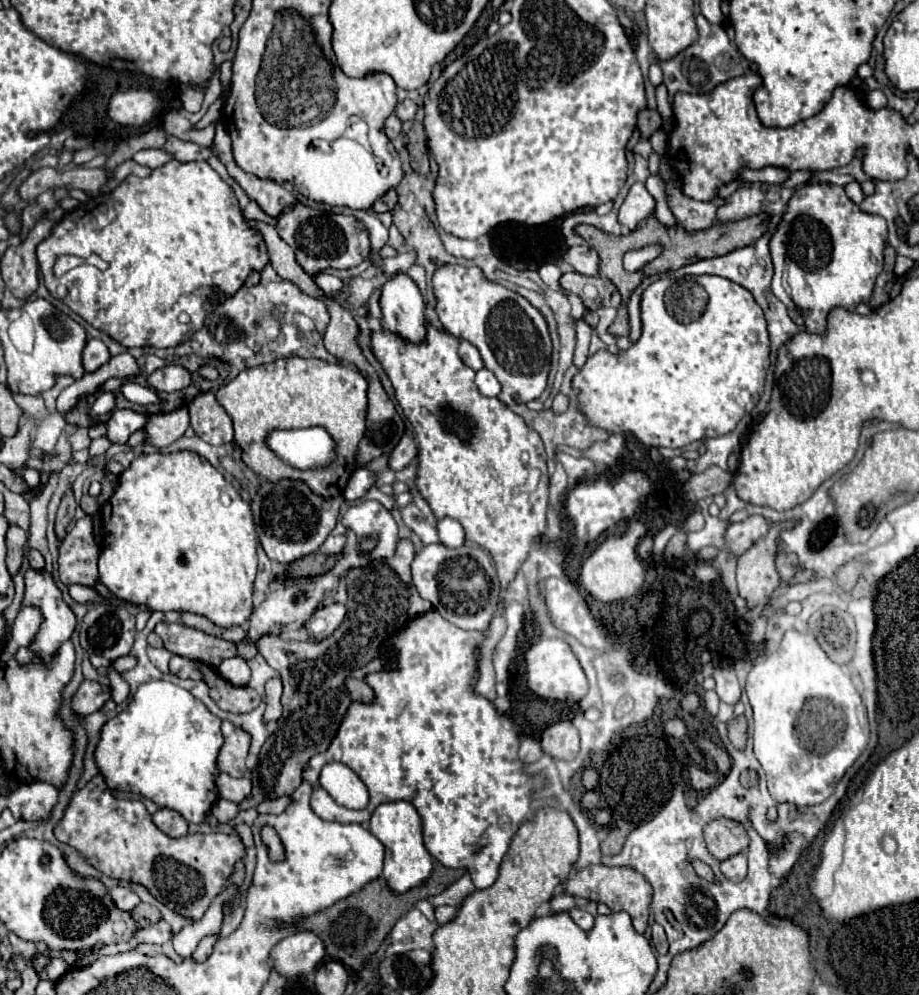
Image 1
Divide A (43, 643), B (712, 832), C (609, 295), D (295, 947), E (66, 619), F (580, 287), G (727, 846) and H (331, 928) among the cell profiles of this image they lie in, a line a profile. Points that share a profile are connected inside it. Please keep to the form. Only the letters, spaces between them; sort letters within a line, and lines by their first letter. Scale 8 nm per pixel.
A E
B G
C F
D
H

